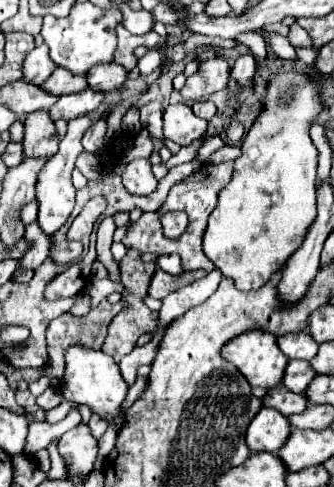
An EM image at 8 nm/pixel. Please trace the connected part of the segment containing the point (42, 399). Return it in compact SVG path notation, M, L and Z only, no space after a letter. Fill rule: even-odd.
M47 388L39 398L37 398L37 404L41 406L41 408L55 408L59 402L63 400L63 396L61 396L61 392L59 392L59 388Z

